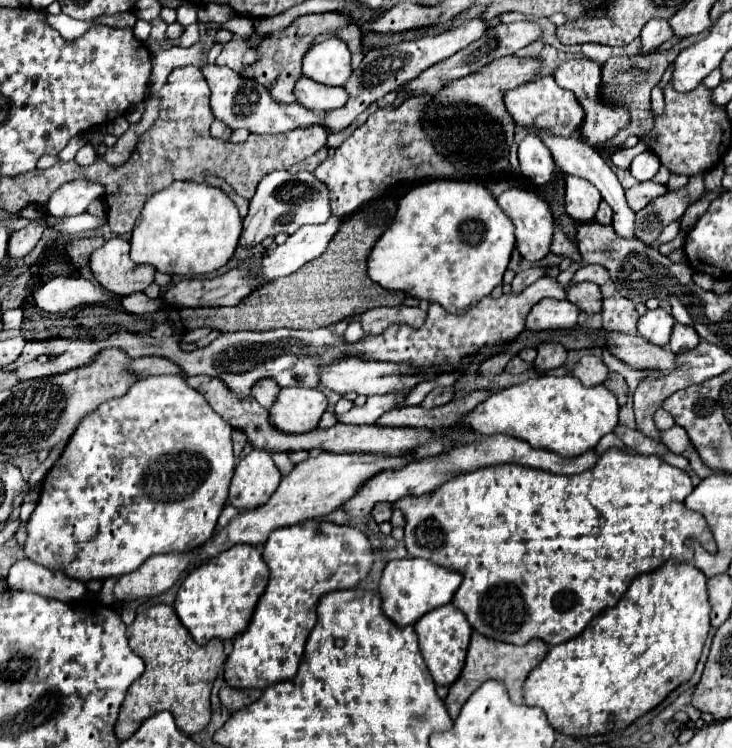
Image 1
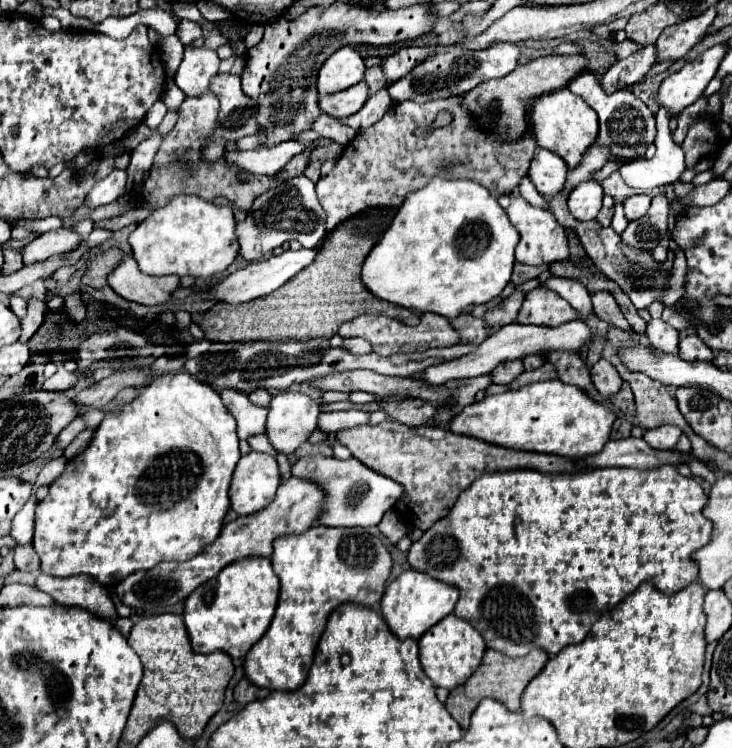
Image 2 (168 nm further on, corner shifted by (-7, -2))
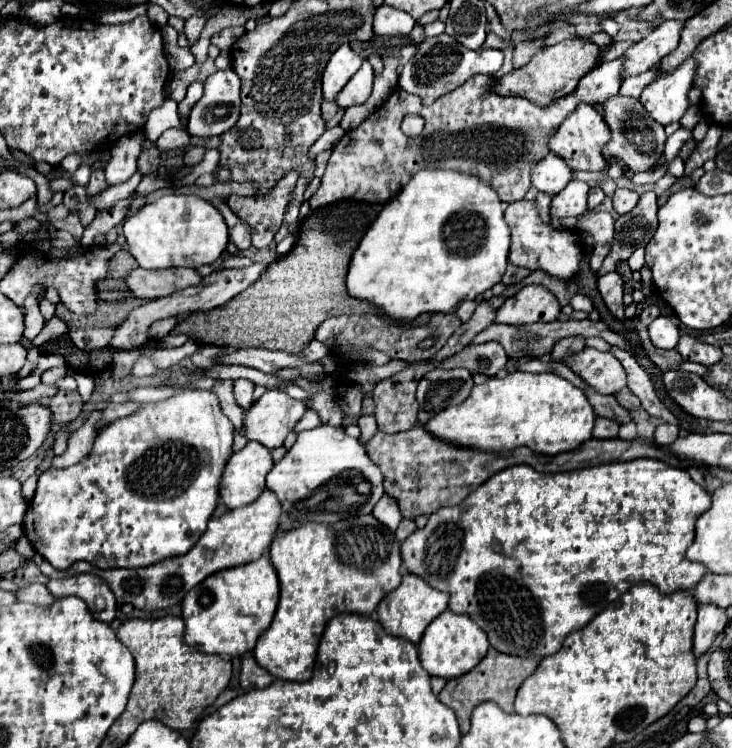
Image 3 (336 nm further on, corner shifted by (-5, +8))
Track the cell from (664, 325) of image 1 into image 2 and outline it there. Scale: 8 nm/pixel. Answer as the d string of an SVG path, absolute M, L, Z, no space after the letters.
M650 320L646 328L646 338L652 346L658 346L658 350L666 350L670 354L678 352L678 330L674 330L664 320Z

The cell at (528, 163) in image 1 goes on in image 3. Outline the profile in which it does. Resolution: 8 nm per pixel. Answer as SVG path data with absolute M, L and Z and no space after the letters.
M552 152L532 170L532 186L538 192L546 192L550 196L562 192L570 180L572 180L572 170Z

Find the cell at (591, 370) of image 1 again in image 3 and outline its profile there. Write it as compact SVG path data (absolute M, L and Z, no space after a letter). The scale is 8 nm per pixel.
M584 348L570 354L564 364L600 394L616 394L626 386L626 370L610 352Z

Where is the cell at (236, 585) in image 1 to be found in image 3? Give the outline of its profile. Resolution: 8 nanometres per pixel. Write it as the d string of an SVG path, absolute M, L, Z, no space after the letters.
M260 556L254 562L222 570L200 582L182 600L184 620L184 644L204 654L242 656L254 650L258 638L272 624L278 606L278 576L268 556Z

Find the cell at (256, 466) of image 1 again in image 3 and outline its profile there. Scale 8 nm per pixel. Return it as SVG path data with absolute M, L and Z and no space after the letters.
M248 442L240 452L234 452L224 466L218 494L228 510L252 504L266 488L266 474L274 462L270 450L258 442Z

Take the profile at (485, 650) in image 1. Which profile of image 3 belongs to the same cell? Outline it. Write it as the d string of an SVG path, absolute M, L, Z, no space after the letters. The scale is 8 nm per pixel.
M494 648L488 650L488 656L484 656L484 660L468 674L456 678L456 680L448 680L446 686L442 688L442 692L438 694L440 702L446 704L448 708L452 708L458 716L458 724L460 724L460 732L468 732L470 728L470 714L472 710L482 704L482 702L496 702L504 712L514 712L514 696L518 692L518 688L522 686L522 682L538 668L538 658L518 658L518 656L508 656L502 652L496 652Z

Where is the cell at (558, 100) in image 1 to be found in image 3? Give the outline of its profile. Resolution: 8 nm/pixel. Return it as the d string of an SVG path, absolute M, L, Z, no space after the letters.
M580 104L568 120L560 126L560 130L550 140L550 150L560 156L572 170L604 170L608 166L608 160L602 156L602 148L610 140L610 128L604 124L604 118L596 112L596 108L588 104Z

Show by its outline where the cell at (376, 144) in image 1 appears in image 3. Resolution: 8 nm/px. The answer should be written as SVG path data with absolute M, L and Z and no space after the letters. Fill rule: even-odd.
M622 58L602 62L578 82L574 92L542 108L526 98L498 96L492 90L492 76L472 76L472 80L430 106L424 106L418 96L398 88L372 116L368 116L358 128L348 130L334 146L322 184L310 198L310 208L320 208L344 198L386 204L404 188L416 170L424 168L468 172L492 186L502 202L524 200L532 186L530 172L534 164L550 152L548 138L558 132L560 124L576 110L578 104L596 106L616 96L622 82L620 72ZM412 112L426 120L422 134L414 138L400 130L402 118Z

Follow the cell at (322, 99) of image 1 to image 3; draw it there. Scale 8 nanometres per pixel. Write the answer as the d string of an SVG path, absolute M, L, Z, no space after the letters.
M364 60L362 68L350 78L350 82L342 88L340 96L336 98L336 104L340 108L348 108L354 104L364 104L372 92L372 84L374 84L374 70L370 66L368 60Z

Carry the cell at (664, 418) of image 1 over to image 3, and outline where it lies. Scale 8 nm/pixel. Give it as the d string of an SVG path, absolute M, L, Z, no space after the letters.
M660 424L660 426L656 428L656 434L654 434L656 444L668 446L668 444L672 444L676 438L678 438L678 426L674 426L674 424Z

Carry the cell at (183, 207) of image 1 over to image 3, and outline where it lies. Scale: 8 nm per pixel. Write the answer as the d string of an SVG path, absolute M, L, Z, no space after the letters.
M170 194L162 196L124 220L124 236L128 252L140 268L172 268L212 264L228 246L228 226L222 214L200 196Z

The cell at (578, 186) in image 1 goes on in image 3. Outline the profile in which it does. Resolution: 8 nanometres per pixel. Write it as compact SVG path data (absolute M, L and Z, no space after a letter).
M570 180L570 184L552 198L550 216L552 218L582 216L588 210L586 198L588 198L588 184L580 180Z

